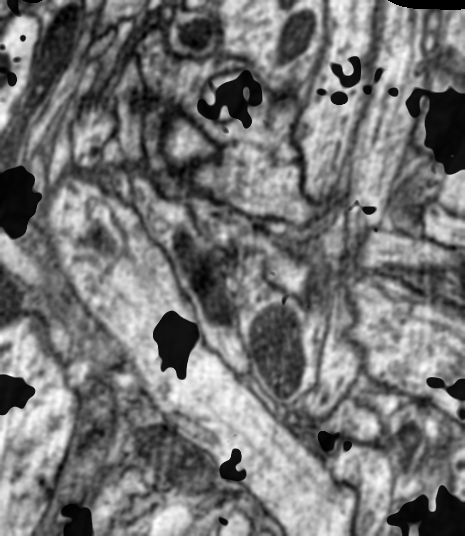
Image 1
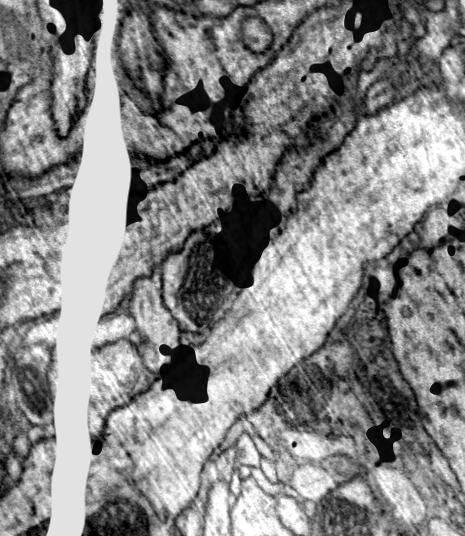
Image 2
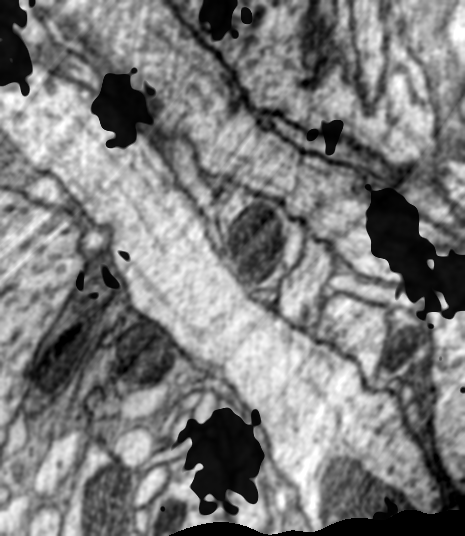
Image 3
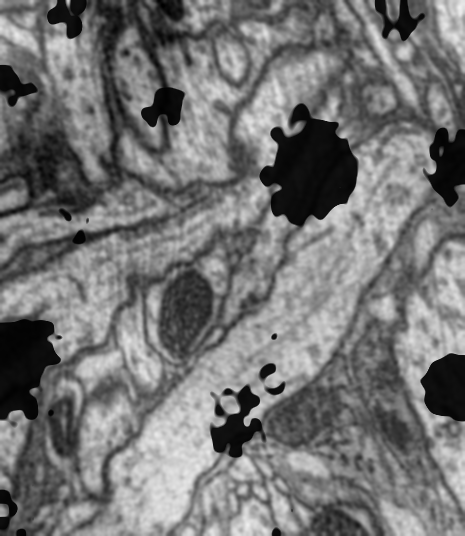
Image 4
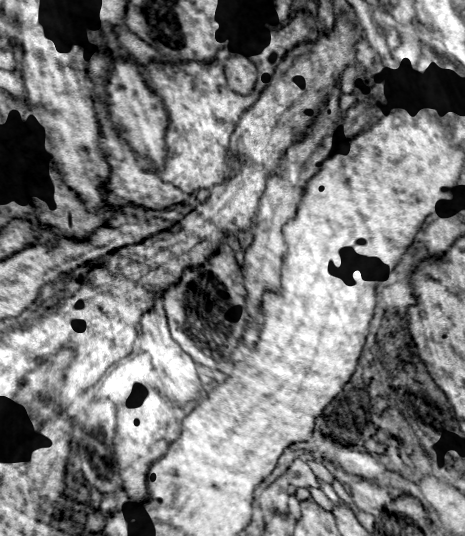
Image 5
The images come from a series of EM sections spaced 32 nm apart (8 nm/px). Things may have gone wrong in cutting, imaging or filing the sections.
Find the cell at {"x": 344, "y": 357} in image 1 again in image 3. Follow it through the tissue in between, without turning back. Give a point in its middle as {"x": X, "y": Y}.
{"x": 300, "y": 304}

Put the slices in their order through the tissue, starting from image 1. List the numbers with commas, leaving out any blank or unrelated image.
1, 4, 5, 2, 3

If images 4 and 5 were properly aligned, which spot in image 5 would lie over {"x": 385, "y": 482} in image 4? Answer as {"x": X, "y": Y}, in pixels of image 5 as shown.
{"x": 428, "y": 470}

